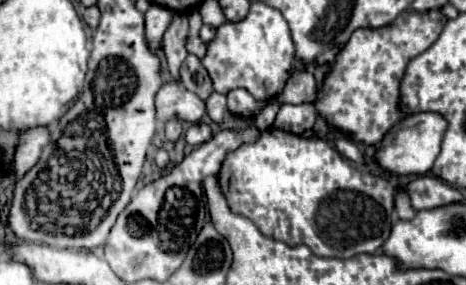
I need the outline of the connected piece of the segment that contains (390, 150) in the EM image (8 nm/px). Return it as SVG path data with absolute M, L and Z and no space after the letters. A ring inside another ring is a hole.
M421 112L421 114L413 114L405 118L403 122L395 124L389 130L383 144L379 146L379 152L377 152L379 166L387 168L393 174L401 174L401 176L409 176L409 174L421 176L421 174L431 172L435 158L439 156L441 140L447 128L449 128L449 122L445 120L445 116L437 112Z

